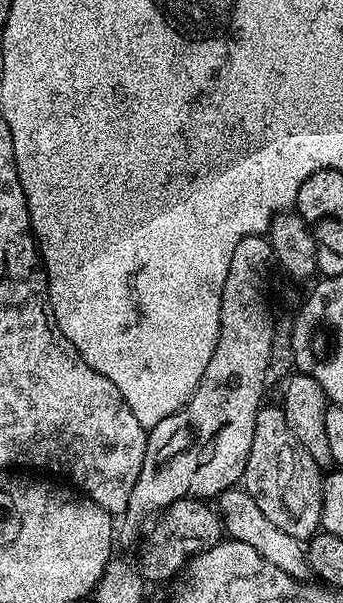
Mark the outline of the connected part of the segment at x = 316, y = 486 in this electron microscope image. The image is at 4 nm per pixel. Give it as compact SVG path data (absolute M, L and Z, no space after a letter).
M270 403L262 406L256 417L242 487L256 501L263 515L290 537L310 540L321 528L323 476L321 466L301 447L288 427L281 406Z

